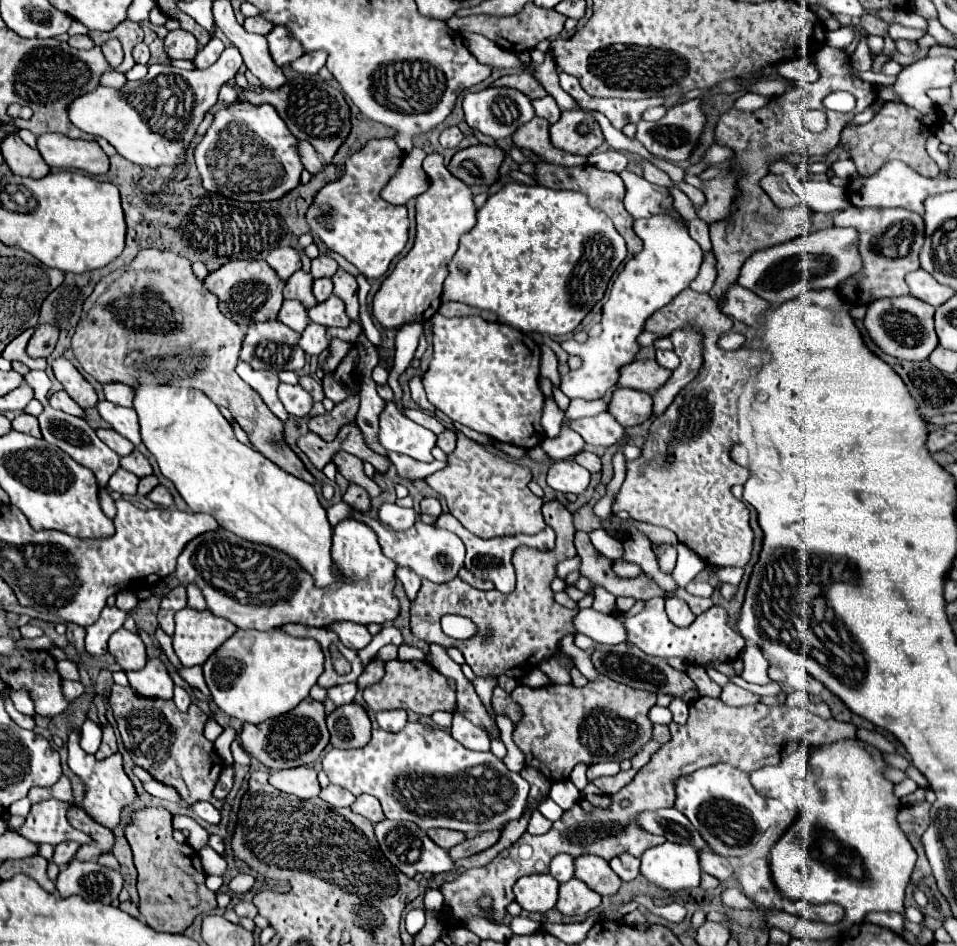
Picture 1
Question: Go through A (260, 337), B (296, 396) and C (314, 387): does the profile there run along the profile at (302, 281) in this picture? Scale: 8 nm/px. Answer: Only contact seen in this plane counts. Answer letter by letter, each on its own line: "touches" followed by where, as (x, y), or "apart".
A: apart
B: apart
C: apart

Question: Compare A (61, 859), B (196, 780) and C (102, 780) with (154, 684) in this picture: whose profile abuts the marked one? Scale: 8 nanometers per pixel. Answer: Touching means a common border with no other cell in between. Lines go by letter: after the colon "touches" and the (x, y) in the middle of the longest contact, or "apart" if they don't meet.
A: apart
B: touches (147, 696)
C: apart

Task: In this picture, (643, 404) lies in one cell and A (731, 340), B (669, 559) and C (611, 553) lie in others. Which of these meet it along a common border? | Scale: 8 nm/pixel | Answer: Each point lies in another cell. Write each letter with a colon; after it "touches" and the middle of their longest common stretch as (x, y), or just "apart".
A: apart
B: apart
C: apart

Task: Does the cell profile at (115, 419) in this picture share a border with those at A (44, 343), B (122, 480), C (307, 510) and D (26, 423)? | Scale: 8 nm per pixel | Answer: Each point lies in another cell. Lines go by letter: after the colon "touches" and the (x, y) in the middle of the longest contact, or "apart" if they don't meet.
A: apart
B: apart
C: touches (138, 424)
D: apart

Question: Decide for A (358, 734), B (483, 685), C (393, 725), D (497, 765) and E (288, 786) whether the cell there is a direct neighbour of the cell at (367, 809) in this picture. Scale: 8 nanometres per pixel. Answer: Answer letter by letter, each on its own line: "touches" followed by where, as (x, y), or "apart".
A: apart
B: apart
C: apart
D: touches (377, 799)
E: apart

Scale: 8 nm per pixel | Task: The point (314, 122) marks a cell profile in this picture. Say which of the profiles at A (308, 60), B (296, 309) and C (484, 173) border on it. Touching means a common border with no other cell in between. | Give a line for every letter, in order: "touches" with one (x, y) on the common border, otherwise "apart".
A: touches (308, 74)
B: apart
C: apart

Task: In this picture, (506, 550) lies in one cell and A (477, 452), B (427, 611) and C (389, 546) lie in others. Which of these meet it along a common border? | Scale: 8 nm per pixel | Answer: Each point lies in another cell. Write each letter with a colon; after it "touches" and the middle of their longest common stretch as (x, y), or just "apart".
A: touches (491, 536)
B: touches (529, 547)
C: touches (458, 536)

